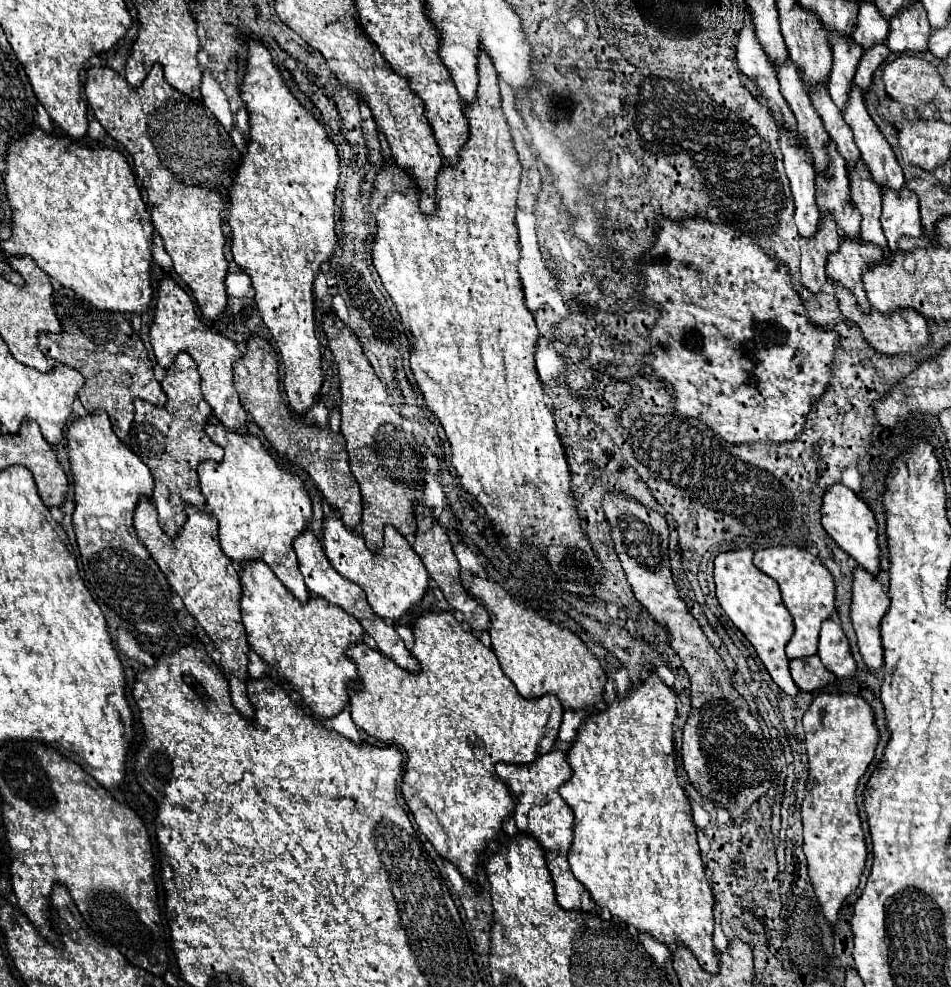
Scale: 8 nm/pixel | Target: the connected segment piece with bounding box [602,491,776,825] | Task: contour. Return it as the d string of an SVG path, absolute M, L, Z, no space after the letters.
M622 491L606 493L602 497L602 509L612 529L610 535L614 549L636 599L670 633L670 645L680 655L682 665L690 675L692 711L684 725L684 769L700 795L724 797L722 803L732 821L742 825L748 819L752 803L772 787L776 775L772 749L768 747L758 721L752 717L746 699L734 689L732 675L728 673L722 657L710 645L698 621L678 595L670 571L670 527L666 519Z

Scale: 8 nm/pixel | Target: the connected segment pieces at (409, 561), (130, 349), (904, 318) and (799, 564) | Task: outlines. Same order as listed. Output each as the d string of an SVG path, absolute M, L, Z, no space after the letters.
M336 513L324 521L324 551L332 567L344 575L348 581L360 585L366 593L366 599L376 615L386 621L398 621L412 607L416 607L428 591L428 571L420 561L420 555L414 553L410 543L392 527L384 529L384 549L380 553L370 553L364 539L356 531L348 531Z
M70 289L54 291L54 301L64 331L60 335L40 335L38 347L48 359L68 365L84 375L86 385L78 393L84 409L88 413L104 409L112 421L114 433L124 441L134 421L134 399L152 401L156 405L166 403L166 393L162 393L160 383L154 379L148 351L140 337L132 331L130 319L126 315L90 309Z
M836 287L836 297L840 303L840 311L846 319L850 319L852 323L856 323L862 331L862 337L866 339L866 343L882 355L888 357L896 357L896 355L906 355L906 353L914 353L924 349L930 343L930 329L928 323L922 315L914 313L914 311L894 311L892 315L882 315L878 311L870 311L870 313L862 313L854 295L850 295L850 291L846 291L844 287Z
M768 547L760 549L754 553L754 565L764 571L766 575L774 577L774 581L780 585L782 599L790 615L794 617L794 635L790 643L786 645L786 655L788 659L798 659L798 657L810 657L816 655L818 651L818 633L820 625L832 617L834 613L834 577L830 571L820 563L816 555L812 555L806 549L800 547Z

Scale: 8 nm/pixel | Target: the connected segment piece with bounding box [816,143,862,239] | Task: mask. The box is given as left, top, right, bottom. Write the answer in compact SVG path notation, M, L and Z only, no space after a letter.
M834 143L828 145L828 151L830 151L830 167L826 173L818 175L816 177L816 203L818 203L818 209L820 209L820 215L826 217L830 215L836 225L838 225L838 231L842 233L844 239L858 239L858 233L860 233L860 213L858 209L852 207L850 203L850 181L848 181L848 173L846 173L846 161L842 159L842 155L838 155Z

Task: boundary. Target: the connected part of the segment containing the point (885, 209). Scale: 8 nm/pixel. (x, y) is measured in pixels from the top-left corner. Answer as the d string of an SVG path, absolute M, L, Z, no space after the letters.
M906 187L902 191L888 189L882 199L884 199L884 205L882 205L880 223L888 239L890 251L896 253L898 241L902 237L922 237L924 235L920 213L918 213L918 199Z

